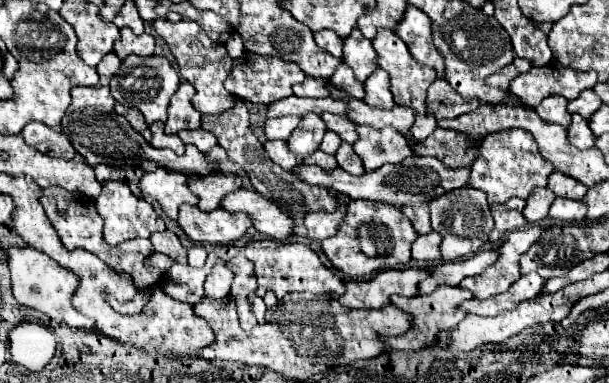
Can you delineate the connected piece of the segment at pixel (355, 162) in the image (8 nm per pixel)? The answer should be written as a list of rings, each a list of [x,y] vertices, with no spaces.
[[[341,143],[341,147],[339,147],[339,151],[337,151],[335,157],[337,157],[339,167],[343,167],[347,173],[351,173],[351,175],[363,175],[365,173],[363,161],[353,151],[353,145],[351,143]]]

